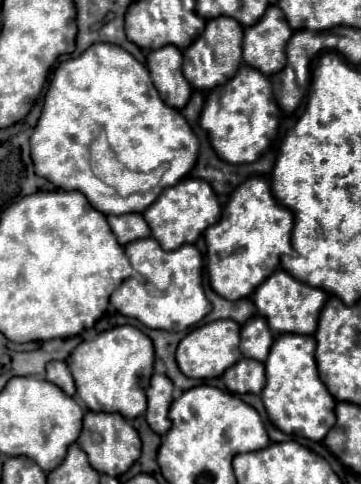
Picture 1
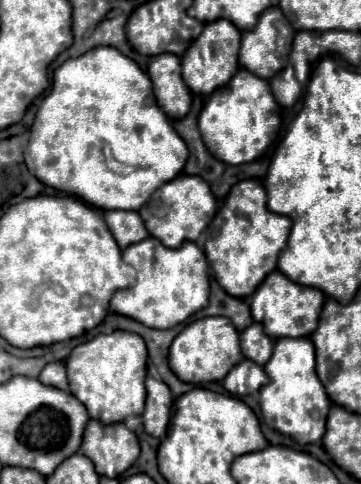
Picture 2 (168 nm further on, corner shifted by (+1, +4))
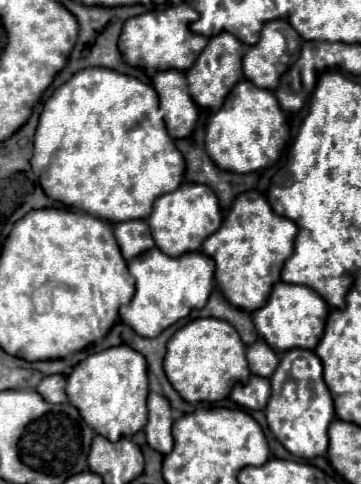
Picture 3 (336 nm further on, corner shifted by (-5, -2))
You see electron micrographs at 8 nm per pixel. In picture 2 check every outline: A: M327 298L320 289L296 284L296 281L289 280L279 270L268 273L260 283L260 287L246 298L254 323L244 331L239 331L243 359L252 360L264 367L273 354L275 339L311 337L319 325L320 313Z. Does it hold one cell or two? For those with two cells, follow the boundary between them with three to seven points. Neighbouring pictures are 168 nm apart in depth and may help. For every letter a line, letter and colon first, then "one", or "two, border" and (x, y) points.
A: two, border (254, 323), (258, 323), (274, 339)

